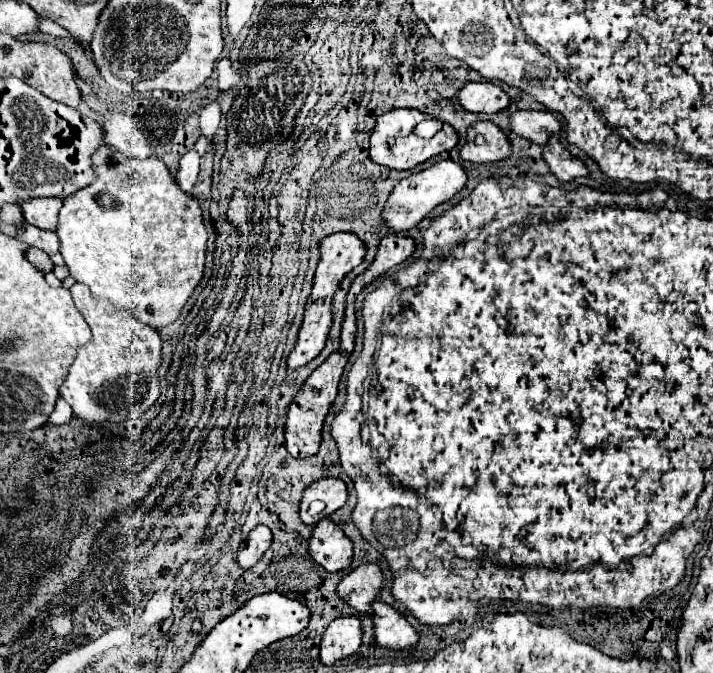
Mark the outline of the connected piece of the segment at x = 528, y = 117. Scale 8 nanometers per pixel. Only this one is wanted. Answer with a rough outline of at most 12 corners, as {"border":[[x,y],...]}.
{"border":[[516,110],[510,128],[542,144],[560,122],[548,110]]}

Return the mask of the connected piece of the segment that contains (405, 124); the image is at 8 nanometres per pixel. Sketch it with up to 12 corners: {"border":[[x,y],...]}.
{"border":[[408,108],[378,116],[368,148],[376,164],[408,170],[456,146],[450,124],[430,140]]}

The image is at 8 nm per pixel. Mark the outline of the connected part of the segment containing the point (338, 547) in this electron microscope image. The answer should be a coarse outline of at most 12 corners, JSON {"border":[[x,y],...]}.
{"border":[[322,518],[308,554],[328,572],[348,568],[352,542]]}

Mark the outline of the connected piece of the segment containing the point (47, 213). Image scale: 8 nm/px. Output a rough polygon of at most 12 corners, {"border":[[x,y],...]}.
{"border":[[30,198],[22,212],[32,226],[56,230],[60,198]]}

